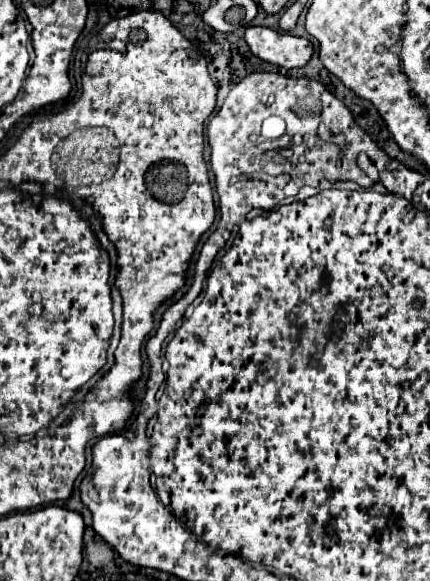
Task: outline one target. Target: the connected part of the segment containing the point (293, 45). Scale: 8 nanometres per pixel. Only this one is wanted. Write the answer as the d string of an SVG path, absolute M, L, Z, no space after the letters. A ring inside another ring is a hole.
M247 27L245 41L255 57L285 69L305 67L313 55L309 39L283 35L269 27Z

